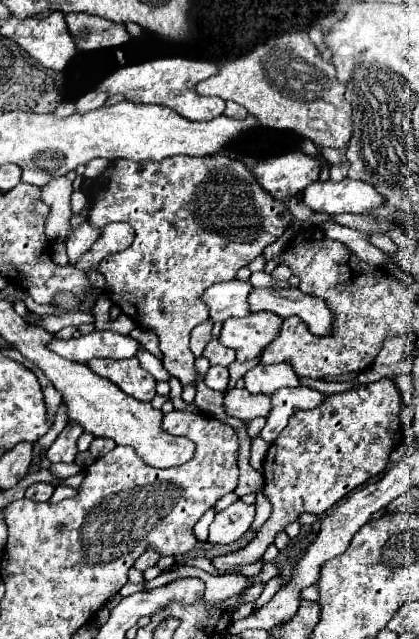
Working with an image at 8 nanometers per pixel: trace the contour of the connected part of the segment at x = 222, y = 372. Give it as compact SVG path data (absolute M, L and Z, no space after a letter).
M210 367L208 373L206 373L206 377L204 377L204 383L210 389L224 391L226 383L228 383L228 369L226 367Z

